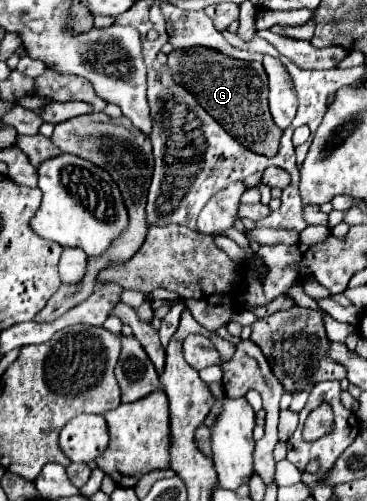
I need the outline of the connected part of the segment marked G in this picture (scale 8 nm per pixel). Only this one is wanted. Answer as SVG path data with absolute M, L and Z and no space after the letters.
M207 48L173 50L169 54L169 68L173 78L185 86L199 104L245 148L275 156L279 150L281 130L275 126L267 106L267 74L261 62L241 62Z

